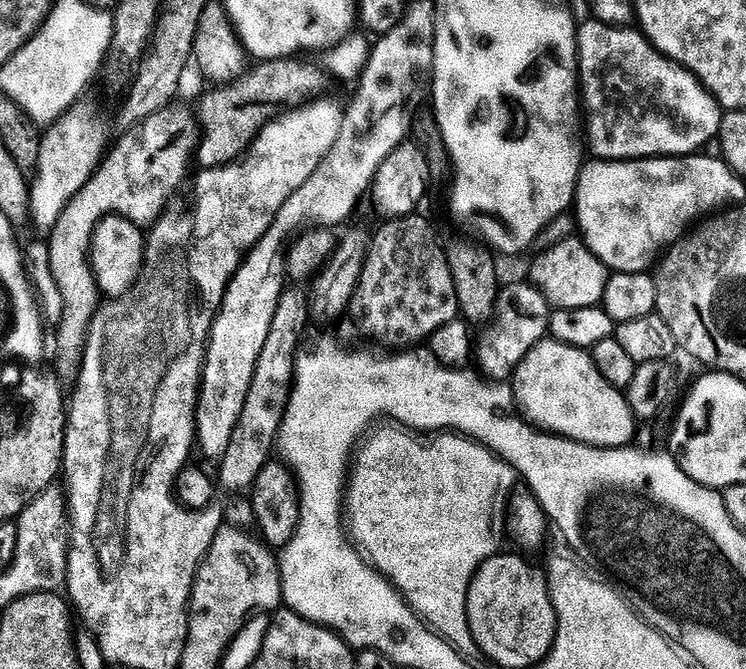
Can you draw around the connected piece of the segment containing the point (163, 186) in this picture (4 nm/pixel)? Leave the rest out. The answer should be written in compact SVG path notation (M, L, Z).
M165 110L146 120L140 130L139 144L128 140L112 154L110 152L89 183L68 203L50 232L52 241L48 244L48 264L52 267L52 276L56 279L56 288L64 299L65 308L64 321L56 336L55 369L63 381L75 382L80 379L80 363L84 360L88 328L102 300L90 263L96 226L110 215L120 215L139 224L145 223L146 218L147 223L155 223L186 176L188 162L191 162L194 154L194 142L186 134L176 135L180 128L177 120L169 114Z

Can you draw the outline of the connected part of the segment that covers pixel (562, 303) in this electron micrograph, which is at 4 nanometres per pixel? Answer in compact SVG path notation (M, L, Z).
M583 239L560 240L553 248L548 248L531 265L531 283L536 283L536 288L553 304L553 309L562 308L595 308L603 301L606 286L610 275L609 268L588 249Z

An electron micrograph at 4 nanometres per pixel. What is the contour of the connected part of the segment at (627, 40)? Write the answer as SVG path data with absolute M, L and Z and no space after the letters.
M589 18L578 28L578 84L586 113L586 144L598 160L650 160L699 153L720 135L722 109L682 65L663 56L635 27L612 27Z

